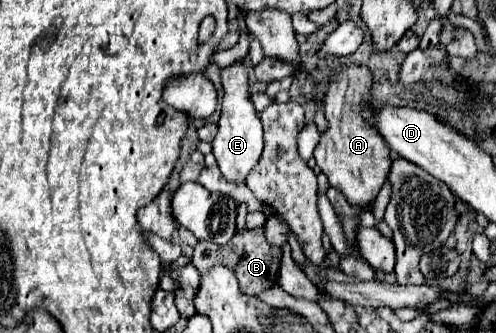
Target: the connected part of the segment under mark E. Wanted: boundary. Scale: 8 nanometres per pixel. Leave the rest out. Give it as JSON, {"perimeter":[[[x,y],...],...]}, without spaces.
{"perimeter":[[[234,63],[226,69],[222,69],[222,87],[224,87],[224,101],[222,101],[222,115],[218,121],[218,135],[212,141],[214,155],[218,159],[218,167],[222,175],[230,183],[246,183],[248,173],[258,165],[258,159],[262,155],[262,123],[258,119],[258,113],[250,101],[248,93],[248,75],[246,67],[242,63]]]}

